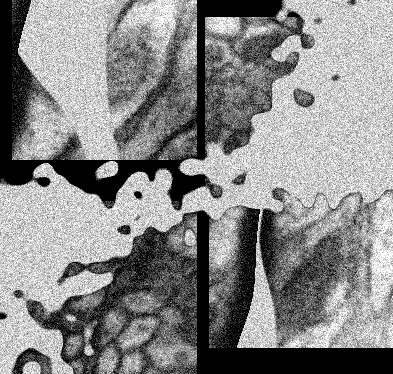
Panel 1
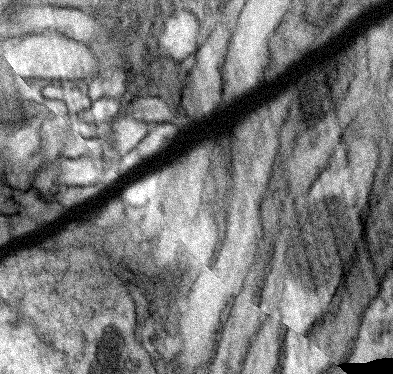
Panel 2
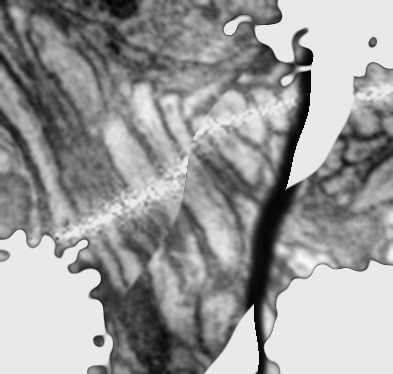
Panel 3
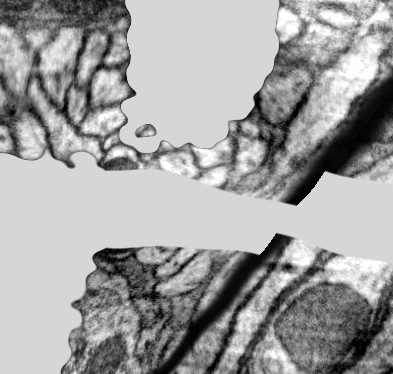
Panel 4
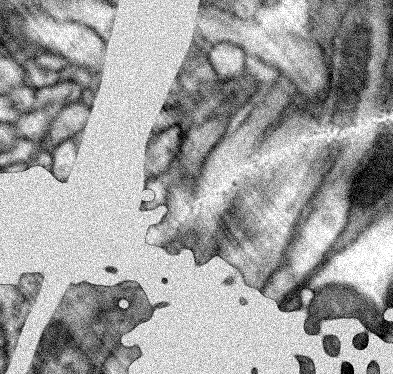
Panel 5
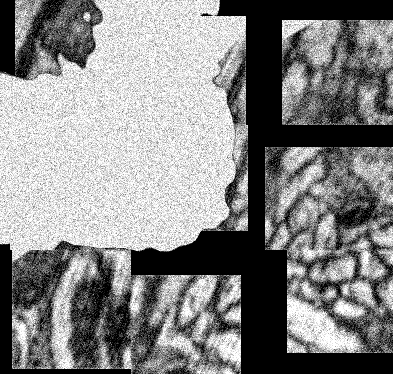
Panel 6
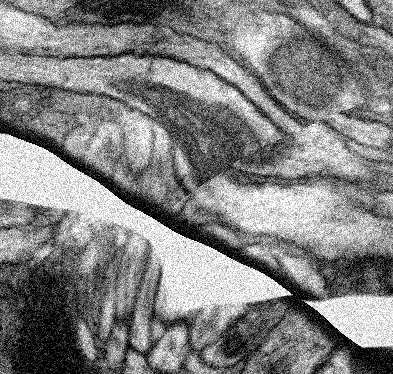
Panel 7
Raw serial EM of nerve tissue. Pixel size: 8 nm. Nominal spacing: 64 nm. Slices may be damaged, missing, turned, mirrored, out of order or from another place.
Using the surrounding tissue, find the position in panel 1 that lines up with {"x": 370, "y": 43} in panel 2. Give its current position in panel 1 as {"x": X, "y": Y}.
{"x": 373, "y": 258}

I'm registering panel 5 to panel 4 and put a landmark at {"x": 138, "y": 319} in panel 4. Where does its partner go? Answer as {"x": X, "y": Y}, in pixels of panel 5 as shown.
{"x": 99, "y": 306}

